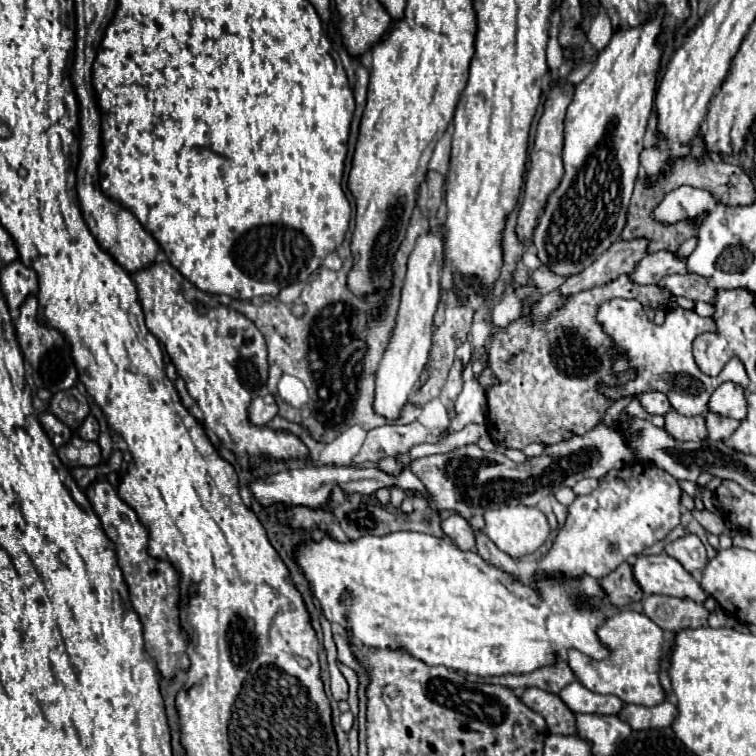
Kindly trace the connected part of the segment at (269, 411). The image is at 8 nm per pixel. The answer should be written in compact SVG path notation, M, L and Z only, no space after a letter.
M271 394L257 396L257 398L251 400L247 412L249 412L249 422L251 424L265 426L277 414L277 404L275 404L275 400L273 400Z

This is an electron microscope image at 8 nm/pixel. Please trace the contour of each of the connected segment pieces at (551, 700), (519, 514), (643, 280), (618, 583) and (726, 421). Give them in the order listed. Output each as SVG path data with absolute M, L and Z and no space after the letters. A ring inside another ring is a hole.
M527 688L519 698L525 706L533 708L537 714L545 718L549 734L561 734L561 736L575 734L575 716L571 712L569 718L569 708L563 704L563 700L557 694L545 692L541 688ZM569 724L571 724L571 732L569 732Z
M503 504L498 509L485 511L485 528L483 532L489 536L489 540L511 558L521 558L531 552L535 552L549 536L549 524L541 510L537 508L525 508L524 505Z
M655 252L647 254L637 268L629 274L629 278L635 284L647 286L647 284L657 284L663 276L667 274L685 274L685 260L677 260L675 254L671 252Z
M623 562L617 570L613 570L609 576L605 576L599 584L601 584L601 588L605 588L607 600L613 606L627 606L627 604L639 602L643 598L643 592L633 578L629 562Z
M715 412L707 414L709 440L725 440L737 430L737 426L739 426L739 420L733 420L727 416L717 416Z

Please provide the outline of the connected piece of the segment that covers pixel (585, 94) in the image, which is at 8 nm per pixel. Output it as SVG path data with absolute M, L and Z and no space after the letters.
M665 6L657 8L657 16L645 24L615 30L605 50L601 50L595 56L593 68L587 74L587 78L575 88L573 102L569 104L565 116L565 148L563 148L565 176L559 188L549 196L533 238L539 260L555 274L571 276L583 272L589 264L593 264L593 260L597 260L597 256L601 256L621 236L627 206L633 194L633 184L639 172L643 134L653 110L657 90L657 74L663 56L663 48L661 44L657 44L657 38L663 30L663 18L665 18Z

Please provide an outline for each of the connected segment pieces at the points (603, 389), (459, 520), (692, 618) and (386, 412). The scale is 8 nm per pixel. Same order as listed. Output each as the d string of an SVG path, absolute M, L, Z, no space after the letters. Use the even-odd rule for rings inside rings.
M613 298L607 300L599 306L597 310L597 322L601 324L603 332L611 338L613 342L613 350L615 354L611 356L611 372L613 376L621 376L629 370L635 372L633 378L629 378L623 384L599 384L597 390L611 402L617 402L621 398L627 396L635 396L639 398L645 392L657 390L657 392L665 392L671 406L683 414L683 416L695 416L695 414L705 414L707 406L709 406L709 396L715 392L717 386L721 386L723 382L735 382L741 384L743 388L749 386L749 378L745 372L743 362L733 356L725 368L721 370L719 376L711 378L705 376L699 366L693 360L691 354L691 344L695 340L697 334L703 332L715 332L715 320L713 318L703 318L693 310L683 310L683 308L675 308L667 312L667 318L663 324L655 324L651 322L645 312L643 306L637 300L625 300L625 298ZM619 352L619 354L617 354Z
M449 516L447 520L441 522L441 528L445 532L445 536L459 548L459 550L471 550L475 552L477 540L475 540L475 532L469 526L469 522L463 516Z
M647 596L643 600L643 614L649 616L659 628L677 632L681 628L707 626L707 608L689 598Z
M429 232L417 240L417 246L411 252L409 262L407 262L407 274L403 280L401 304L397 310L395 328L393 328L391 340L385 348L385 354L381 358L381 364L379 364L379 370L375 376L373 408L379 416L385 416L385 420L389 420L389 422L395 422L401 416L401 410L407 404L409 394L415 388L415 384L429 360L429 348L431 348L431 336L433 336L433 316L435 316L437 304L439 304L439 262L441 260L443 260L443 238Z

